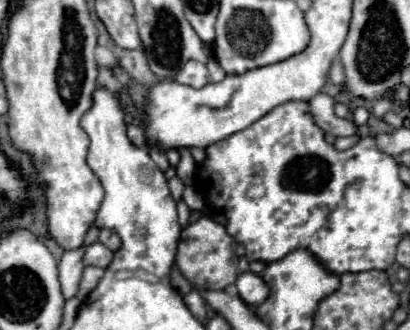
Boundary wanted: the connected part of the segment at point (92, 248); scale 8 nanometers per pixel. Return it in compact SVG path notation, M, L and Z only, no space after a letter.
M90 244L86 250L84 250L84 264L86 266L98 266L98 268L106 268L112 260L112 252L104 246L104 244Z

